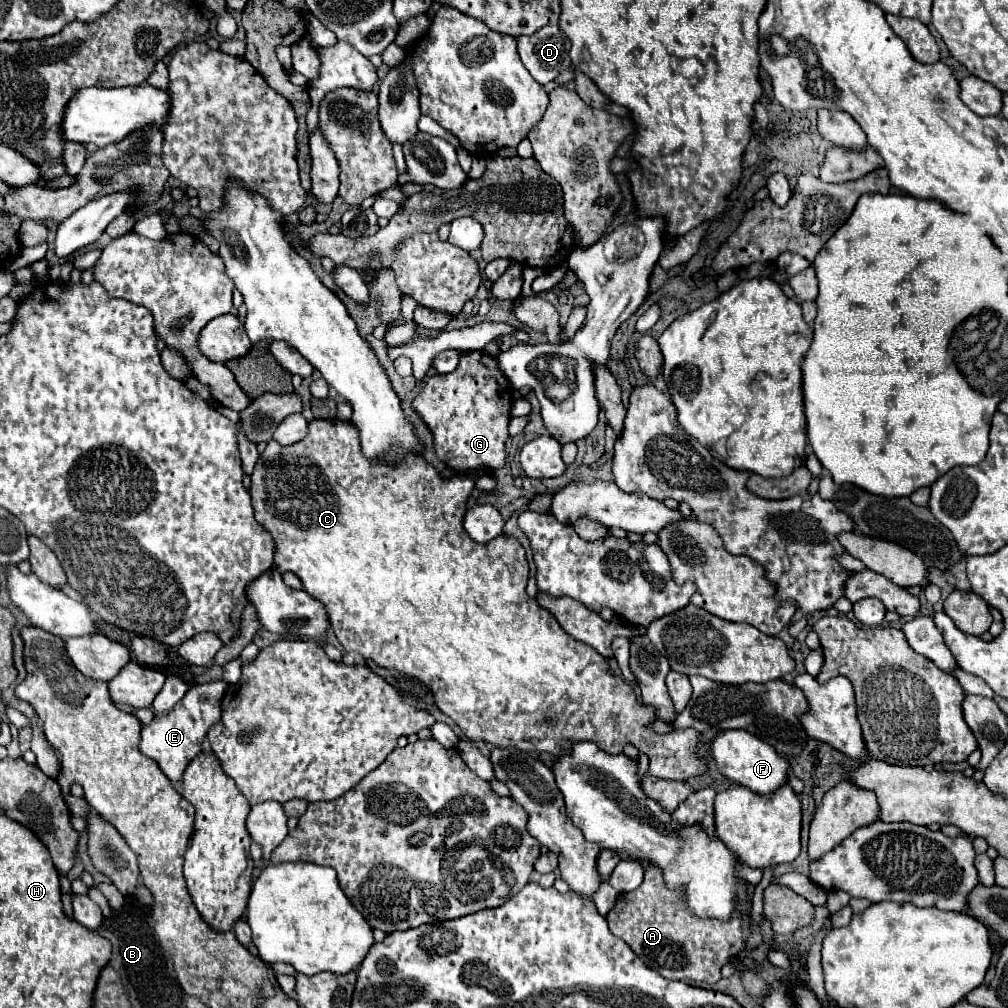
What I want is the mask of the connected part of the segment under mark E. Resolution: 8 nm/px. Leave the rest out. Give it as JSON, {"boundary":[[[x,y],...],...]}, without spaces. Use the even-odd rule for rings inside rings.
{"boundary":[[[224,680],[194,686],[186,692],[182,702],[178,702],[178,706],[170,714],[154,716],[150,724],[142,726],[140,752],[150,756],[172,784],[182,782],[182,774],[186,766],[202,752],[202,744],[204,744],[208,730],[220,722],[220,716],[222,716],[220,702],[224,698],[226,688],[228,684]]]}

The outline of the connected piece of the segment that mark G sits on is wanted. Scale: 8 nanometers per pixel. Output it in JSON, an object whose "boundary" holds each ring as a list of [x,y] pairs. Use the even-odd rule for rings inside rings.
{"boundary":[[[484,350],[464,352],[454,372],[430,376],[412,406],[432,430],[438,458],[454,472],[468,474],[504,466],[512,390],[498,370],[496,358]]]}

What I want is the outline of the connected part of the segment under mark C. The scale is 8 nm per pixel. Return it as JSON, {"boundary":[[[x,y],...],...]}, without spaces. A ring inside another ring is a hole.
{"boundary":[[[312,420],[308,436],[302,442],[282,446],[276,440],[270,440],[266,450],[260,454],[256,468],[252,472],[252,504],[254,504],[254,516],[256,522],[260,522],[274,538],[276,542],[276,558],[274,568],[278,572],[294,572],[302,584],[304,590],[318,598],[322,604],[326,604],[328,618],[332,624],[332,630],[346,652],[358,652],[366,660],[376,662],[382,668],[392,668],[400,674],[412,676],[422,680],[438,704],[438,708],[448,714],[460,730],[472,740],[472,742],[490,742],[494,746],[502,748],[516,748],[516,750],[544,750],[550,754],[560,754],[562,750],[568,750],[574,742],[580,740],[592,740],[606,752],[622,752],[626,744],[634,744],[640,752],[646,752],[650,756],[650,774],[666,780],[688,780],[690,776],[704,774],[706,762],[698,754],[698,732],[696,730],[672,730],[670,734],[656,734],[650,728],[646,728],[650,722],[656,720],[656,714],[650,706],[644,706],[636,702],[636,696],[632,692],[632,686],[628,686],[620,676],[610,674],[610,666],[606,660],[588,644],[582,644],[574,640],[570,634],[564,632],[564,628],[558,624],[558,620],[544,610],[538,602],[534,602],[526,594],[526,582],[528,582],[528,562],[526,552],[522,544],[512,536],[498,536],[494,542],[478,544],[474,542],[466,530],[464,530],[464,516],[466,516],[466,502],[470,498],[470,492],[474,490],[474,482],[464,476],[454,478],[442,478],[438,470],[428,464],[424,458],[422,462],[414,462],[406,474],[396,474],[390,478],[390,474],[382,474],[382,470],[374,470],[374,466],[366,466],[366,458],[362,458],[362,452],[358,450],[358,432],[350,422],[338,422],[334,420]]]}

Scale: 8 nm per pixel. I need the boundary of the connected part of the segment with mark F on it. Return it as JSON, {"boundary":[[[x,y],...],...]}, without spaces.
{"boundary":[[[724,730],[712,742],[708,742],[708,754],[716,762],[716,768],[728,778],[758,794],[770,794],[788,778],[788,760],[780,756],[770,744],[762,742],[746,730]]]}

